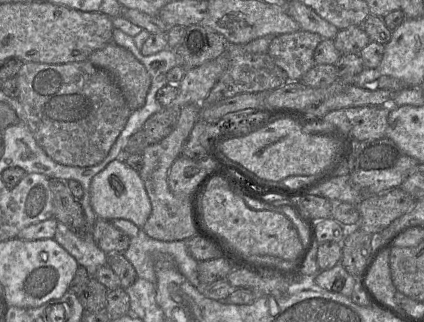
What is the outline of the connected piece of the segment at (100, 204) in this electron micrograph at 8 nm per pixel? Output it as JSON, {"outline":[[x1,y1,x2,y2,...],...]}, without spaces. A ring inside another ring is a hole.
{"outline":[[122,158,111,161,94,176,90,187,90,199,97,218,107,221,115,219,129,220,139,229,143,228,152,209,139,171,135,171,128,166]]}

